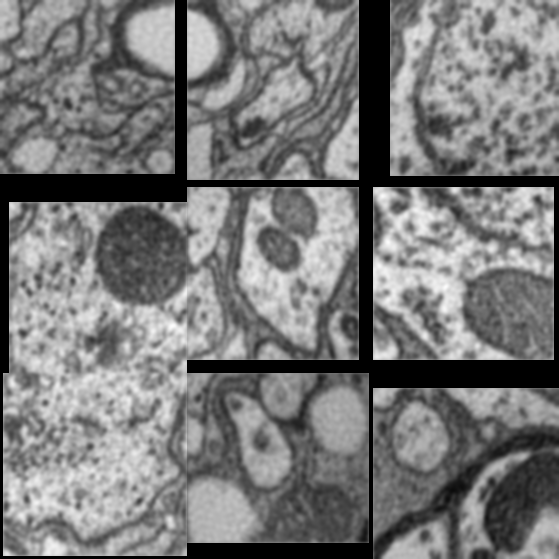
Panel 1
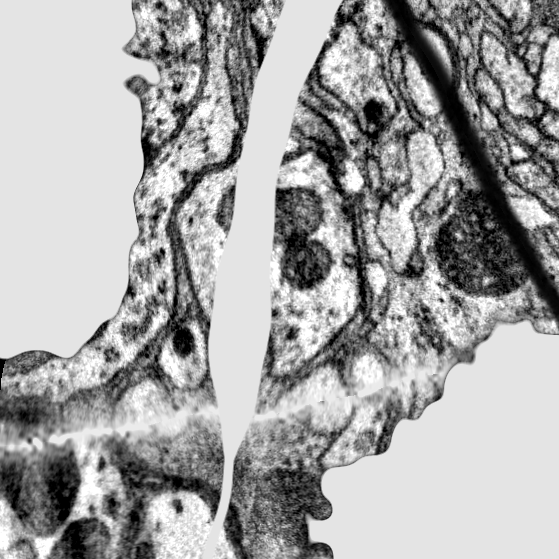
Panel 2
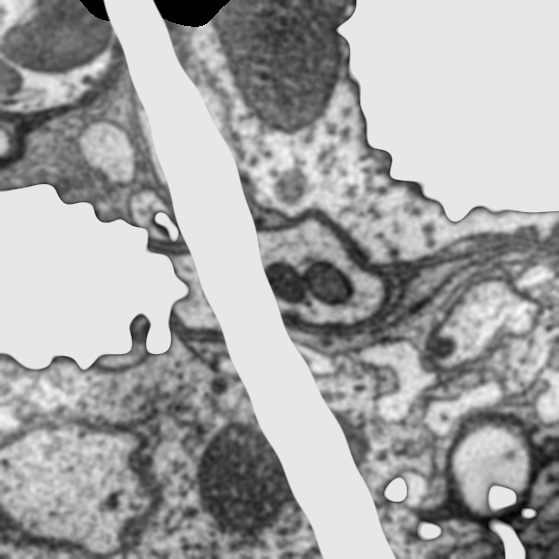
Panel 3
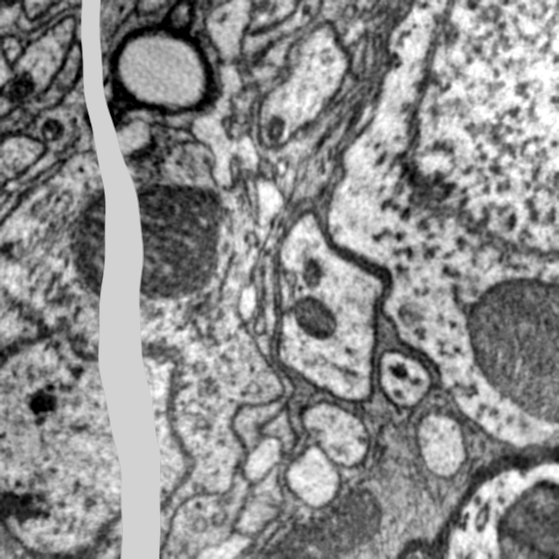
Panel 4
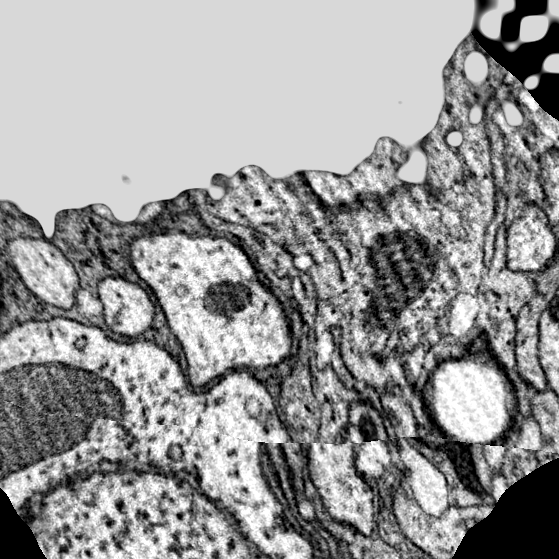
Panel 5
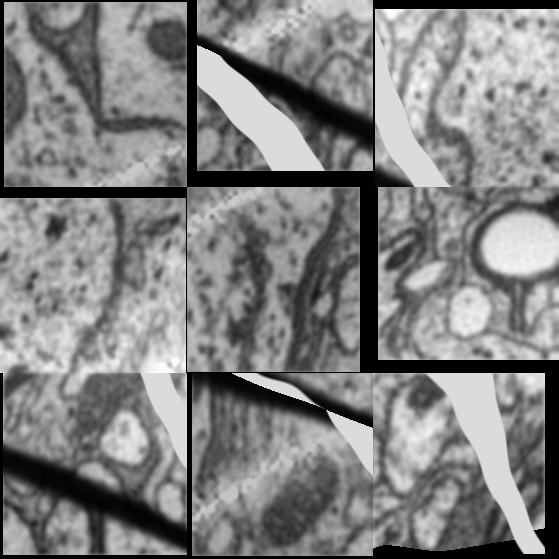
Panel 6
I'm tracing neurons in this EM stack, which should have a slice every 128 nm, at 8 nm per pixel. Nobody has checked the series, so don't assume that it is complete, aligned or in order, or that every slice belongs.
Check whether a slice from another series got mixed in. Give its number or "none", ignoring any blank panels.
none

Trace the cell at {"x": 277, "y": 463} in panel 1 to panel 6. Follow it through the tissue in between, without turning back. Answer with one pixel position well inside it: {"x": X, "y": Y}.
{"x": 127, "y": 438}

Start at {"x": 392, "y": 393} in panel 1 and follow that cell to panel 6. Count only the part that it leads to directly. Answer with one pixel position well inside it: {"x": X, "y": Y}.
{"x": 69, "y": 536}

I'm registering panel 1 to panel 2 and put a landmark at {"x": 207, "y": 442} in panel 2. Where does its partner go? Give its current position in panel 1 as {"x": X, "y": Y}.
{"x": 392, "y": 487}

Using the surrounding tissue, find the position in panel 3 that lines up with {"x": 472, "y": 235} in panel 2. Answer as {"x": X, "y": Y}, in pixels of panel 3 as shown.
{"x": 243, "y": 477}

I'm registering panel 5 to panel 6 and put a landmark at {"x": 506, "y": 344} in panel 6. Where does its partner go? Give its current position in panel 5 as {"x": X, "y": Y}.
{"x": 472, "y": 515}

